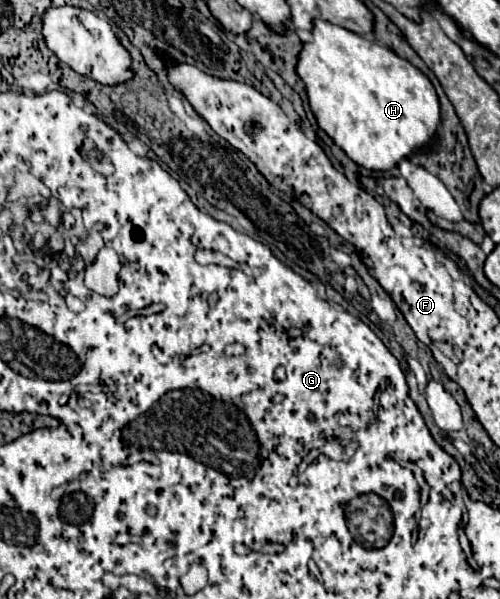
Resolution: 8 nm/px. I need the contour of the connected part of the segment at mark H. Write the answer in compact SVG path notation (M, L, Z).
M315 21L313 41L299 53L299 77L303 77L307 97L319 127L339 145L357 165L373 171L391 171L403 159L417 151L433 151L433 139L439 127L439 99L433 83L407 59L391 53L357 33L351 33L329 21Z

